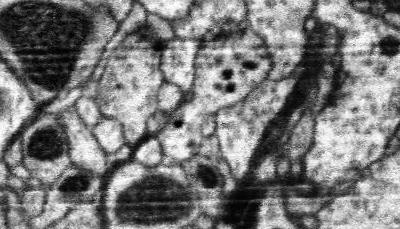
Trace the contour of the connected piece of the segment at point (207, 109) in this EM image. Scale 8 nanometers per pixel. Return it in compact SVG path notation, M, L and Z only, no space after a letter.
M246 19L237 23L224 21L210 27L201 38L195 63L195 78L186 101L169 114L166 126L154 134L160 141L163 155L179 163L199 153L200 143L205 139L201 133L204 121L220 108L244 100L261 82L267 80L272 68L264 39L249 27Z

